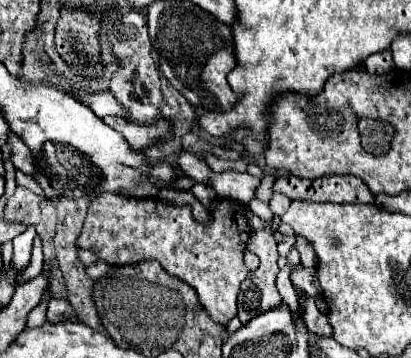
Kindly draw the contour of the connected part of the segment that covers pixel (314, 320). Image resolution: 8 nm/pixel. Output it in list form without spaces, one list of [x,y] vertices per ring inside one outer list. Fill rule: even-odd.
[[[306,293],[300,295],[300,307],[302,307],[302,321],[308,327],[310,333],[320,333],[320,335],[330,335],[330,325],[326,315],[322,315],[316,305],[314,299]]]

